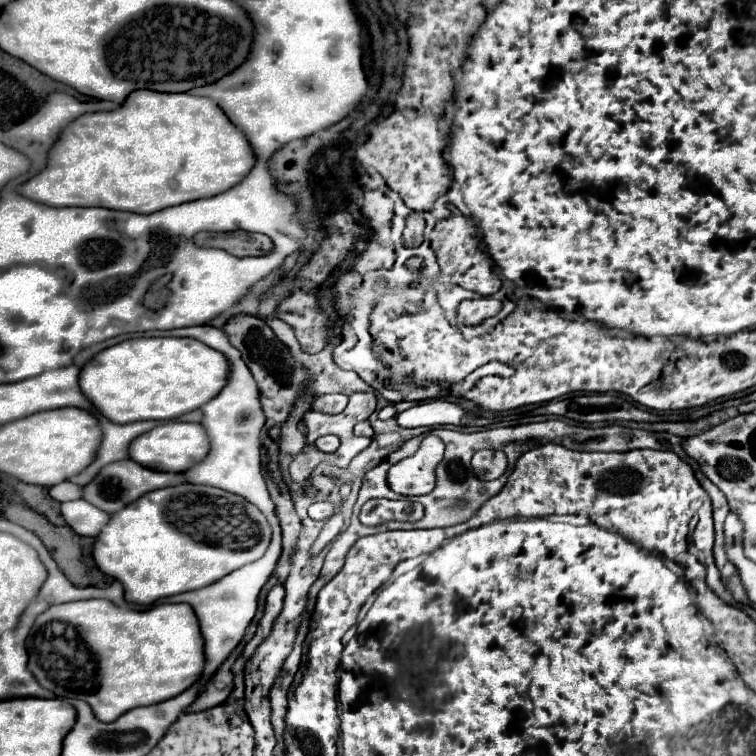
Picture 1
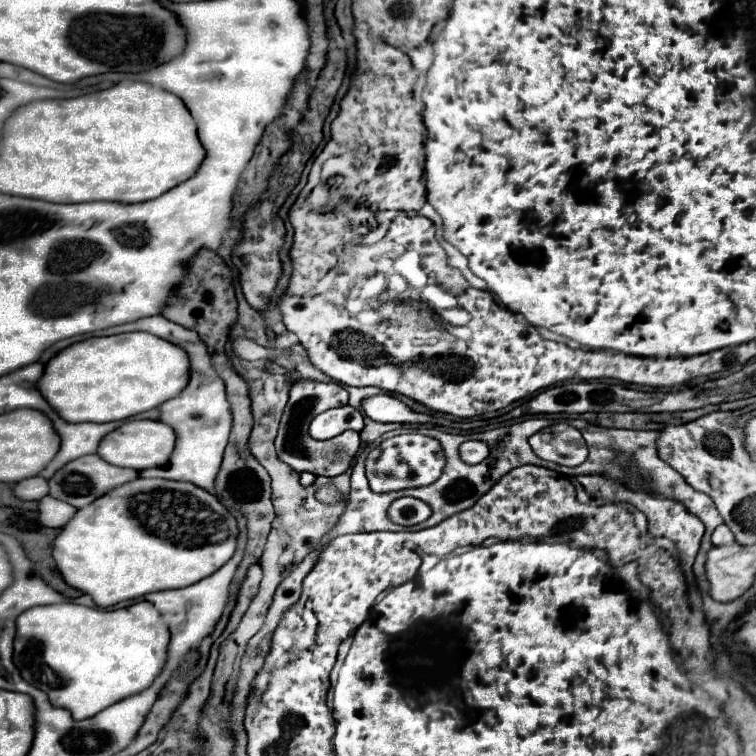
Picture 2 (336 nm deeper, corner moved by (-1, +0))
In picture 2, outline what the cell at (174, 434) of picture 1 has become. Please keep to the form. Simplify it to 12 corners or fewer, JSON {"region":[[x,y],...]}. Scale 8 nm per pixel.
{"region":[[157,420],[109,432],[97,454],[123,468],[165,466],[175,432]]}

